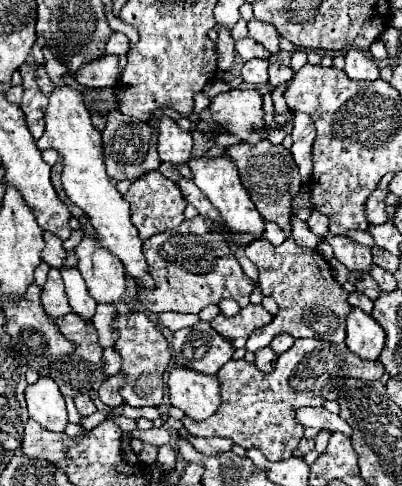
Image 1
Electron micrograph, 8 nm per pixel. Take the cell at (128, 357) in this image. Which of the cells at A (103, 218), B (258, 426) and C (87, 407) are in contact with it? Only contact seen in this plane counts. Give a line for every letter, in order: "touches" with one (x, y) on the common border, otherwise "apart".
A: apart
B: apart
C: apart

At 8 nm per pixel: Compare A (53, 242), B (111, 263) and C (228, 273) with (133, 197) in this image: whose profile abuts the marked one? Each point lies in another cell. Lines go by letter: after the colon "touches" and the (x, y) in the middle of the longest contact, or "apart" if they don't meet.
A: apart
B: apart
C: touches (163, 231)

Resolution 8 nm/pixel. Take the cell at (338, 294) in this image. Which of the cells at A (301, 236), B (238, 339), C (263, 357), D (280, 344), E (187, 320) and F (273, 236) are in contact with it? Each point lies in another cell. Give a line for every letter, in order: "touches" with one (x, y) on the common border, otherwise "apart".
A: touches (301, 245)
B: touches (255, 330)
C: touches (262, 347)
D: touches (282, 333)
E: apart
F: touches (273, 243)

